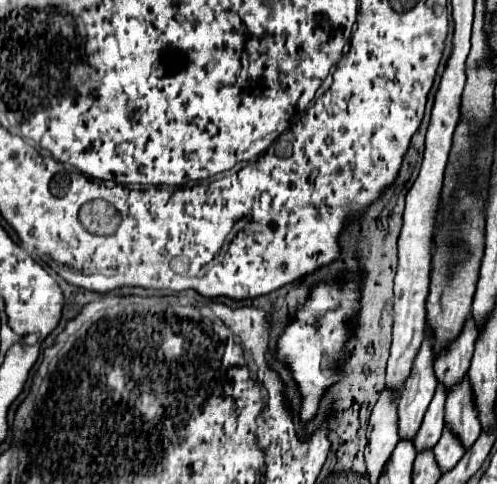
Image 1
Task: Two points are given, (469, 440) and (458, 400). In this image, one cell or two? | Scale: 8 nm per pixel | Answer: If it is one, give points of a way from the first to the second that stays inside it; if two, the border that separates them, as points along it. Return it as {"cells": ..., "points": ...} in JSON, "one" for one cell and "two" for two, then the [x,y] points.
{"cells":"one","points":[[458,428]]}

